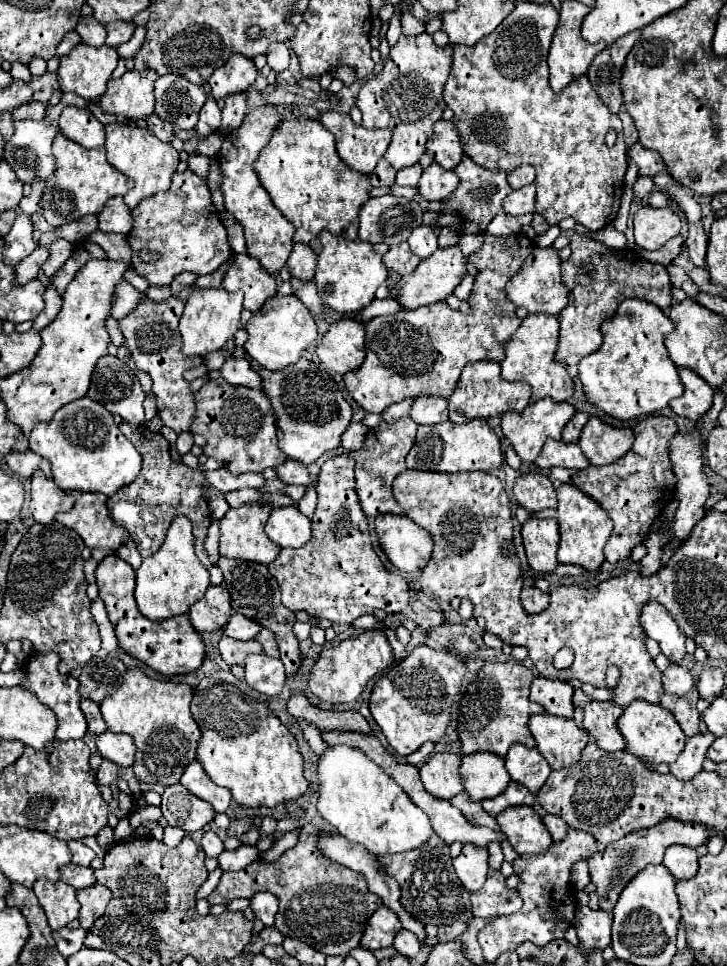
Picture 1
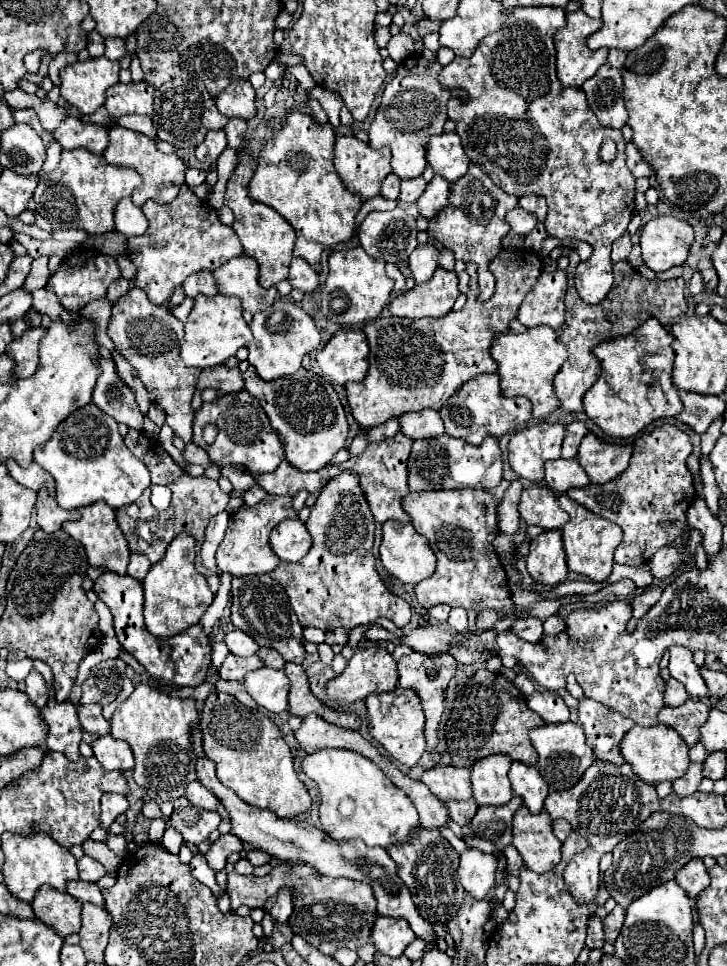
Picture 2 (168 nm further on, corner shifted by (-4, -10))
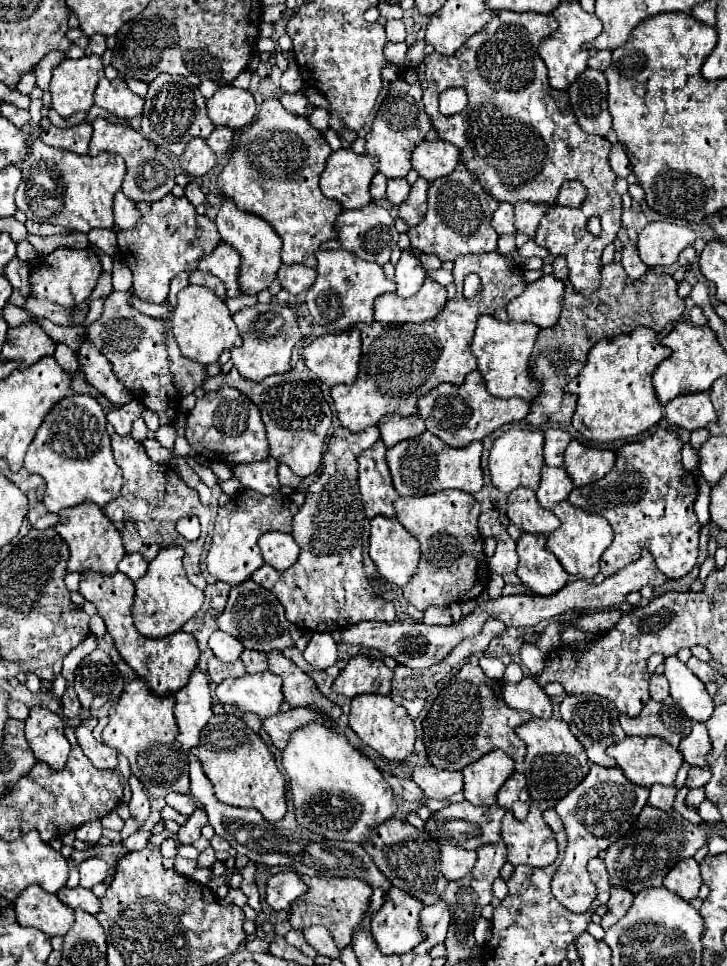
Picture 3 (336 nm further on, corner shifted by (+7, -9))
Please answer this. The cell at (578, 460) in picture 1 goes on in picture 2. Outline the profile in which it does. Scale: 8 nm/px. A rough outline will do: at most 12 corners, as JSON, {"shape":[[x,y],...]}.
{"shape":[[577,459],[545,463],[545,483],[565,493],[591,481]]}

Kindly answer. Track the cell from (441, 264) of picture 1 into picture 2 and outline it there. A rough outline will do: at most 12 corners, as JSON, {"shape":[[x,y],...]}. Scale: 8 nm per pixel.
{"shape":[[455,271],[433,277],[389,303],[395,317],[443,317],[459,297]]}

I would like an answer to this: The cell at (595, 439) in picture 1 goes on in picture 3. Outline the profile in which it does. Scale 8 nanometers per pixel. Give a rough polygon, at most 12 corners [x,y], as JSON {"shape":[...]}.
{"shape":[[572,440],[564,470],[578,488],[600,480],[616,462],[614,450]]}

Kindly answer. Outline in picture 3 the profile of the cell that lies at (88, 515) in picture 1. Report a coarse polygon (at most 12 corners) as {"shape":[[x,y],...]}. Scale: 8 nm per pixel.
{"shape":[[94,502],[64,508],[68,572],[116,574],[126,552]]}

